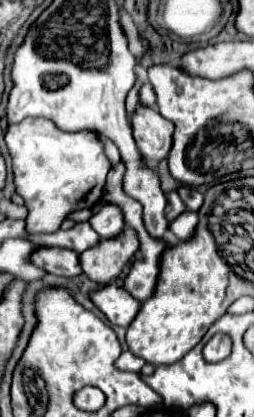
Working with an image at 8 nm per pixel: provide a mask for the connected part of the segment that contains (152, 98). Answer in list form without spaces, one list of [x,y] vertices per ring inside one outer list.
[[[144,83],[140,93],[138,93],[138,101],[142,105],[150,105],[150,109],[156,109],[156,95],[154,95],[154,89],[150,83]]]

